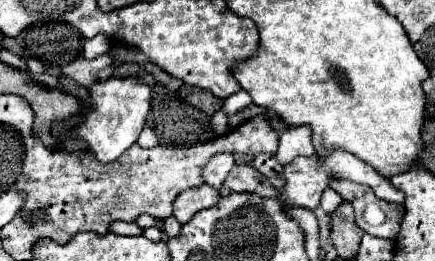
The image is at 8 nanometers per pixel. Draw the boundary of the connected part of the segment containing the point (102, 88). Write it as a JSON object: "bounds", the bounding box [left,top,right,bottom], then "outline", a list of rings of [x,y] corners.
{"bounds":[71,78,151,162],"outline":[[[109,78],[109,80],[99,80],[89,92],[93,98],[93,108],[87,114],[87,120],[77,130],[73,130],[71,136],[87,140],[97,160],[113,162],[119,158],[121,152],[125,152],[137,140],[141,128],[145,126],[145,118],[151,106],[151,88],[143,80],[135,78],[125,78],[125,80]]]}

